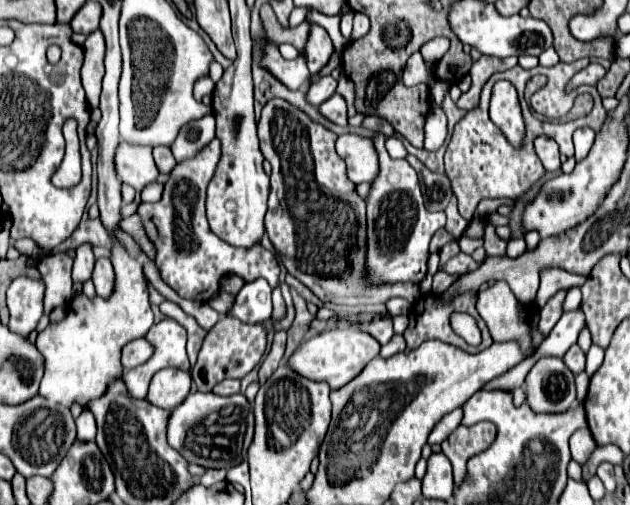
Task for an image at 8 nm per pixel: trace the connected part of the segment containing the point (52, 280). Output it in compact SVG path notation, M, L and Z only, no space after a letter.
M53 253L41 259L39 271L47 285L45 291L45 313L49 315L53 307L63 307L73 297L73 281L71 281L71 265L73 257L67 253Z

